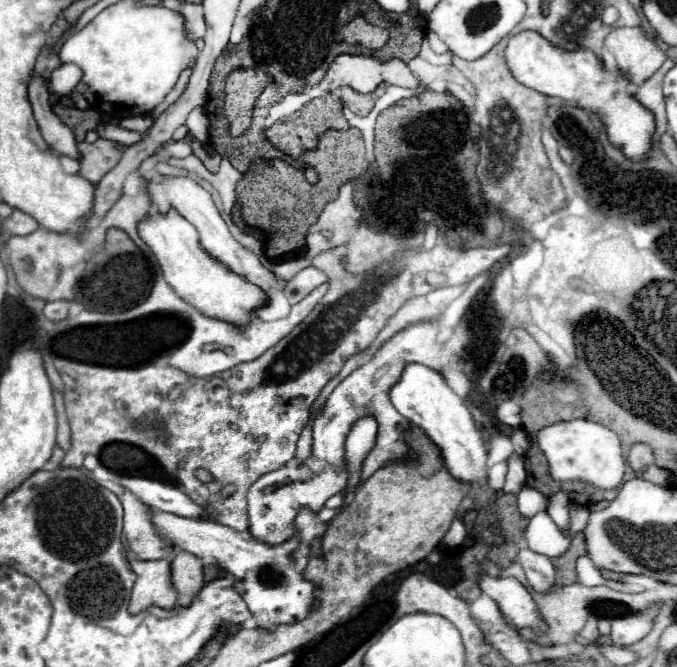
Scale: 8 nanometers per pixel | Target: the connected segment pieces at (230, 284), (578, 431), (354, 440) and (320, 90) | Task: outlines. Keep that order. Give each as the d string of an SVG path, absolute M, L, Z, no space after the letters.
M171 208L167 216L159 216L159 212L149 210L147 216L139 220L139 236L155 254L167 284L185 302L195 306L205 316L227 320L235 326L243 326L245 318L267 300L261 288L249 284L245 278L237 276L225 264L209 256L199 242L199 234L195 232L195 226L183 220L183 216L175 212L175 208Z
M567 420L545 426L537 432L537 446L547 456L549 472L555 482L583 480L597 488L617 488L625 476L625 458L617 434L591 420Z
M361 418L353 424L347 444L345 444L345 460L347 460L347 470L349 470L349 488L353 490L361 480L361 462L369 454L369 450L375 446L375 436L377 436L377 422L375 418Z
M341 54L333 60L333 64L329 66L327 74L323 76L323 80L319 84L315 85L308 94L311 94L311 100L317 100L326 94L335 94L335 90L341 91L341 86L349 86L361 94L369 94L369 92L375 92L377 86L381 82L387 82L387 84L397 84L397 86L405 86L405 88L415 88L419 82L413 78L413 74L409 72L407 64L399 58L391 58L391 60L377 60L375 56L349 56L349 54Z

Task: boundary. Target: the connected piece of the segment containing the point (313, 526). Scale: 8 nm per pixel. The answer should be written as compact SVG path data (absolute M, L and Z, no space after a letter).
M301 510L299 516L297 516L297 538L301 540L301 548L297 552L293 552L293 556L299 558L301 554L305 554L309 550L309 542L313 538L323 536L325 528L327 526L317 520L317 514L313 514L309 510Z

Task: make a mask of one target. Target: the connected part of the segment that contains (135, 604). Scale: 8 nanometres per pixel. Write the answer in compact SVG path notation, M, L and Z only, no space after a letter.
M133 560L131 568L137 574L129 606L131 614L137 614L153 604L167 610L177 604L175 588L171 588L169 560Z

